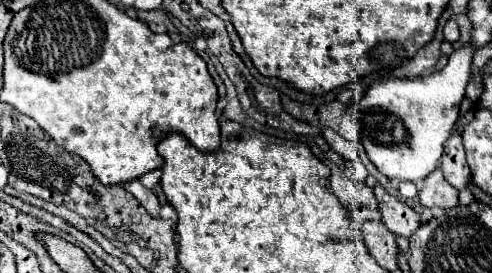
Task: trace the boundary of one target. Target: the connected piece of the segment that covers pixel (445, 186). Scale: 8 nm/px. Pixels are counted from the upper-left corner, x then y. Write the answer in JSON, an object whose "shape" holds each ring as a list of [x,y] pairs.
{"shape":[[[436,169],[428,179],[424,179],[424,185],[420,189],[420,203],[428,209],[440,207],[440,209],[452,209],[458,205],[458,191],[444,179],[442,171]]]}

